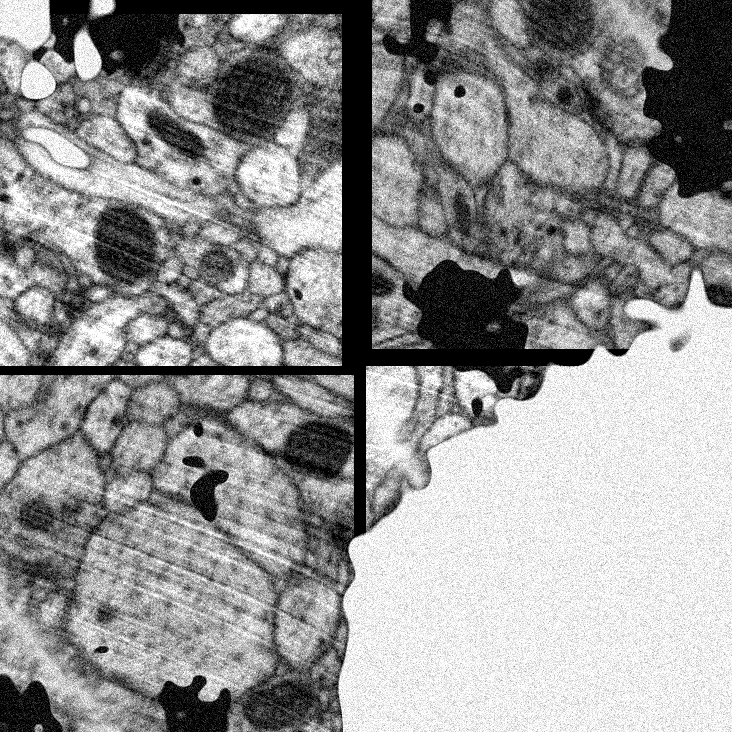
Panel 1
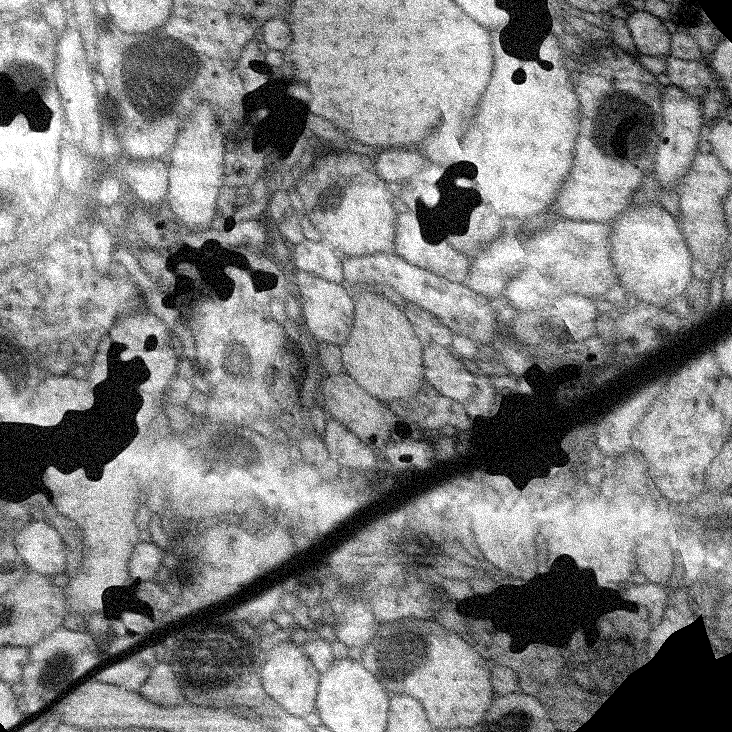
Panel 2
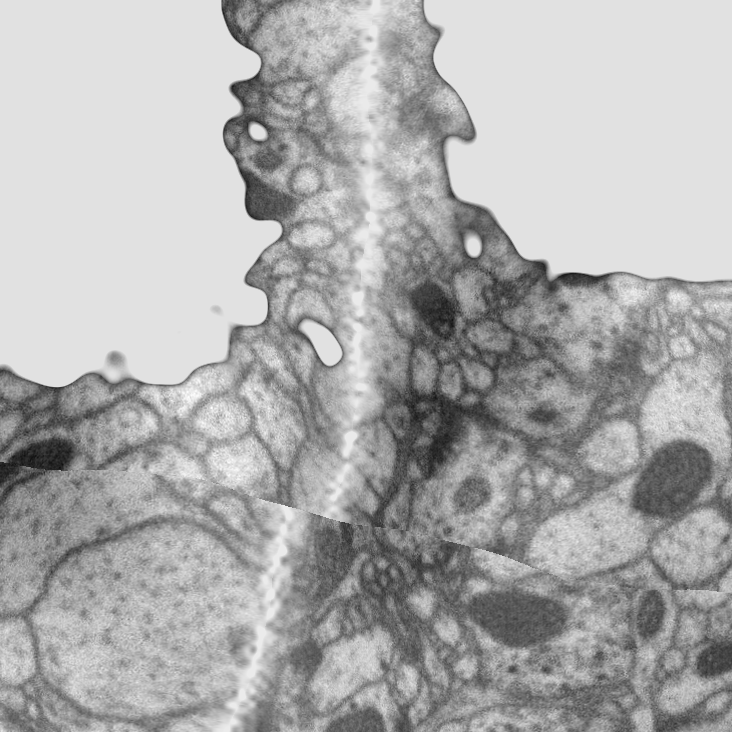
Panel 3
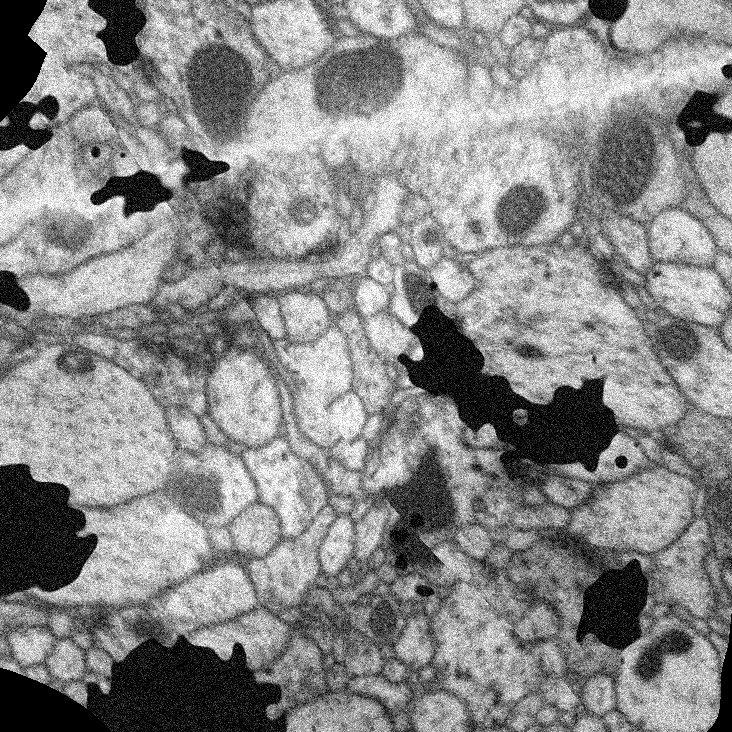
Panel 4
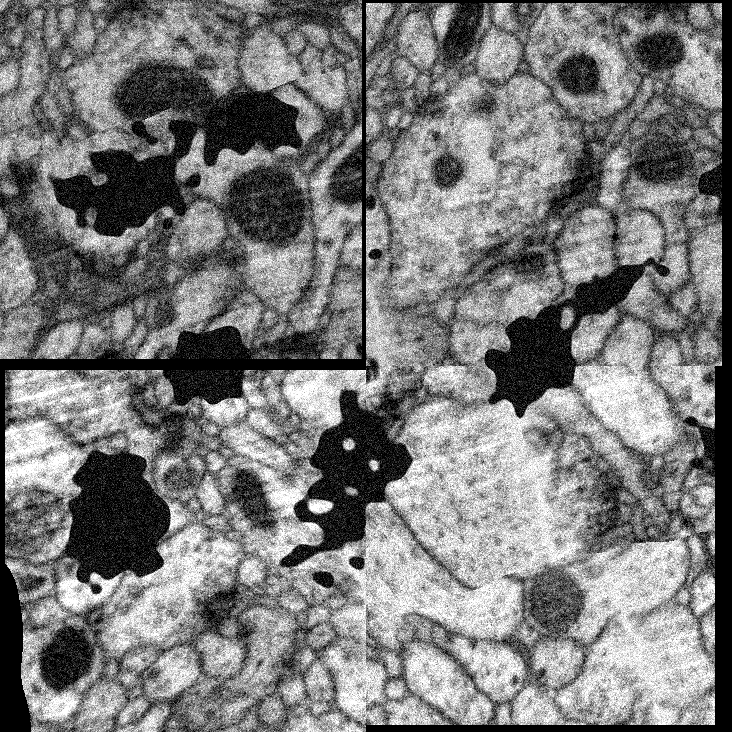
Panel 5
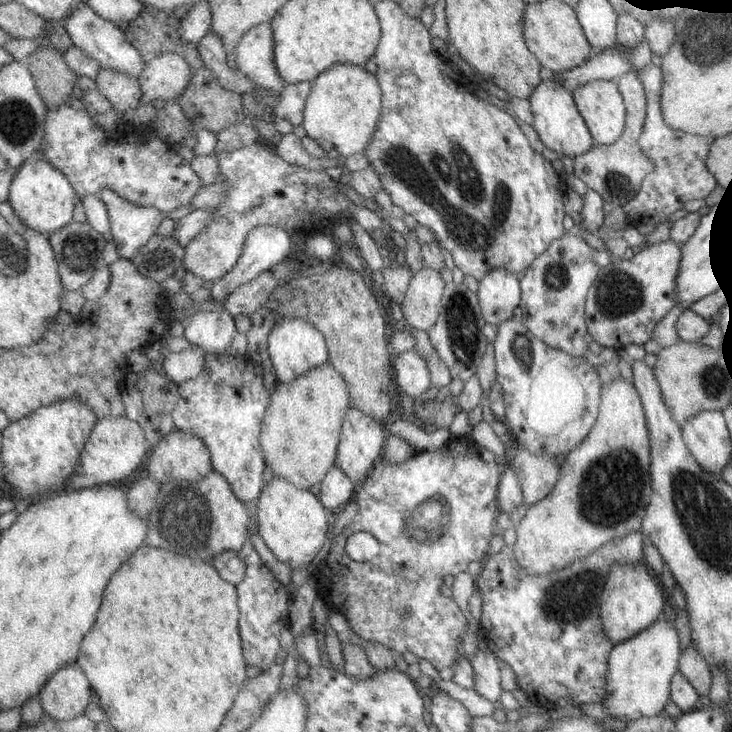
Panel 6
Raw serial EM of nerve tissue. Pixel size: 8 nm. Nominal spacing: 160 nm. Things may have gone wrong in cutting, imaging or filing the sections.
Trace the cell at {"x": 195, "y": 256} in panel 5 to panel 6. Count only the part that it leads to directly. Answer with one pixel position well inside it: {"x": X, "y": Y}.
{"x": 538, "y": 477}

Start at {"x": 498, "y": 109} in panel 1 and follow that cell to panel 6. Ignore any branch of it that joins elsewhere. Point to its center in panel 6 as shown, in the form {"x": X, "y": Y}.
{"x": 632, "y": 598}

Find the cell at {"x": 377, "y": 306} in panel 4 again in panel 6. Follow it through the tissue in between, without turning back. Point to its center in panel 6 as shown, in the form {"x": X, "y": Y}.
{"x": 411, "y": 373}

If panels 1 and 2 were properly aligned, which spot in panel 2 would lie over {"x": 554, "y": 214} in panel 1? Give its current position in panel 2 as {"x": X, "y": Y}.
{"x": 91, "y": 318}

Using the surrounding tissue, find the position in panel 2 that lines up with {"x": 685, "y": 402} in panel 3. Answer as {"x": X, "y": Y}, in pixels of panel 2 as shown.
{"x": 109, "y": 511}

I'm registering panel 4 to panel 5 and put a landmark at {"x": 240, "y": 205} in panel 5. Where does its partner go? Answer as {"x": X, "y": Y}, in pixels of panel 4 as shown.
{"x": 339, "y": 109}

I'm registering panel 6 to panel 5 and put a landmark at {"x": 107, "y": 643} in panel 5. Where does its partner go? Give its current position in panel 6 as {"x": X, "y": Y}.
{"x": 59, "y": 120}

